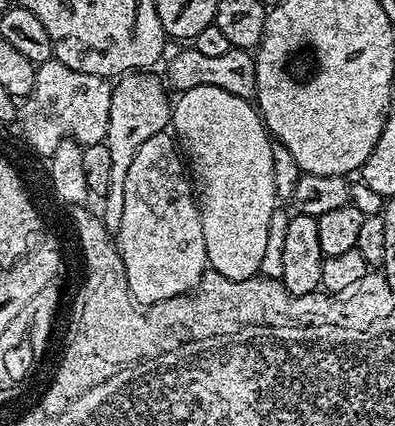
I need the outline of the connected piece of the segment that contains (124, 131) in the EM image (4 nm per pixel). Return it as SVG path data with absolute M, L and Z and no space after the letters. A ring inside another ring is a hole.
M151 71L124 73L113 85L105 140L109 147L111 177L109 191L102 198L103 210L101 210L105 227L112 233L118 232L121 227L121 214L125 211L125 179L129 176L133 155L137 155L137 150L141 147L141 143L145 143L145 139L153 139L153 135L164 132L171 123L172 98L167 98L168 90L164 82L160 78L159 82L153 74Z

